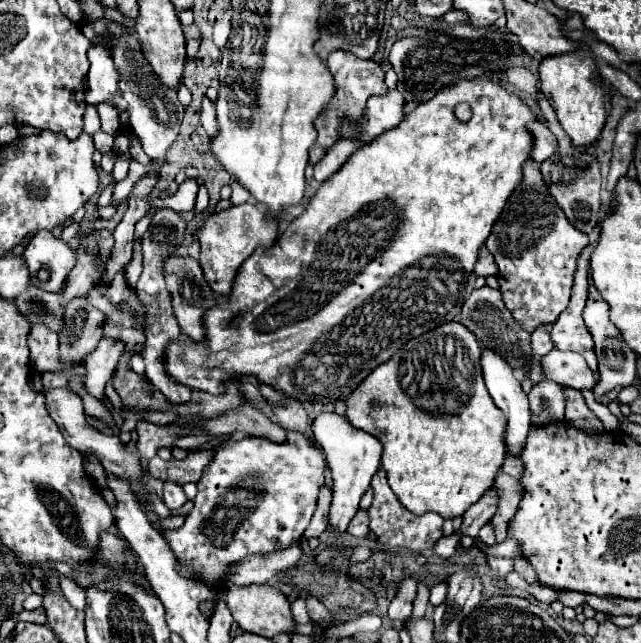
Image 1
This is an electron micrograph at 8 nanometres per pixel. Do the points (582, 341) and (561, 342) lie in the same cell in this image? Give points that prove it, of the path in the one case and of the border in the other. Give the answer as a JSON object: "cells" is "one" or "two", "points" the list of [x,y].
{"cells":"one","points":[[571,338]]}

